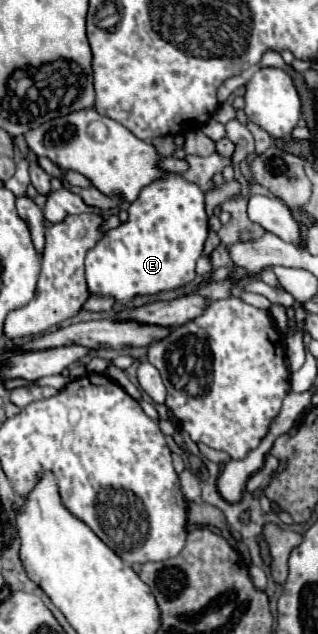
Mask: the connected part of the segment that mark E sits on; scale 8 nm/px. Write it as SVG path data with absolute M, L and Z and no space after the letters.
M168 173L162 181L156 181L156 183L152 183L152 185L148 185L148 187L142 189L142 193L138 195L138 199L136 199L136 201L130 205L130 209L128 209L128 223L122 223L118 229L106 231L104 239L102 239L94 249L88 251L88 255L86 255L86 281L88 281L90 293L92 293L92 295L98 295L98 293L100 293L100 295L112 295L118 303L126 303L126 301L134 299L136 295L152 295L152 293L160 293L160 291L168 291L168 289L182 287L182 285L190 283L190 281L196 277L194 265L196 265L196 259L198 259L200 253L202 253L202 247L204 247L204 243L206 243L206 237L208 237L208 217L206 217L206 211L204 211L204 193L200 191L198 185L184 181L184 179L182 179L180 175L176 175L176 173Z

